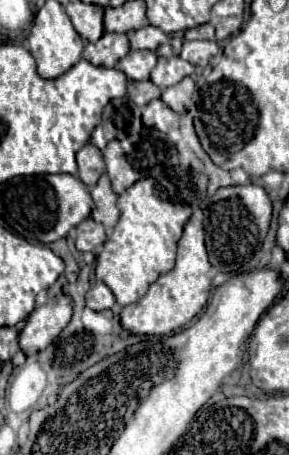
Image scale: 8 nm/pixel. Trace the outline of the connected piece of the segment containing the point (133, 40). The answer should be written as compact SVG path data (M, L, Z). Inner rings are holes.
M148 24L140 30L134 30L128 34L132 48L136 50L156 50L160 44L166 44L170 40L170 36L166 32L162 32L160 28Z

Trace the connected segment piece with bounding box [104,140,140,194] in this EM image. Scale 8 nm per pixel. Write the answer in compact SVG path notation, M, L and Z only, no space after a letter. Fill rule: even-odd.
M118 140L108 142L106 150L104 150L104 162L106 162L106 170L108 176L112 180L112 190L116 194L122 194L126 188L130 188L136 180L140 180L140 174L134 172L134 168L130 166L130 162L124 156L124 150L120 146Z

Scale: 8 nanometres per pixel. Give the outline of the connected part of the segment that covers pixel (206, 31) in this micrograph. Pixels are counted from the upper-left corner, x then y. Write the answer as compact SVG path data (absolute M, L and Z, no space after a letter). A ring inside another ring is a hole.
M202 24L202 26L190 28L190 30L186 30L184 38L186 40L216 40L214 38L214 26L212 24Z

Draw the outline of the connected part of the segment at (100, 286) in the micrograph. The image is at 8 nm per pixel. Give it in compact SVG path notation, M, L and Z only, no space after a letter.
M96 282L88 292L86 292L86 306L92 310L106 310L114 306L114 294L104 282Z

